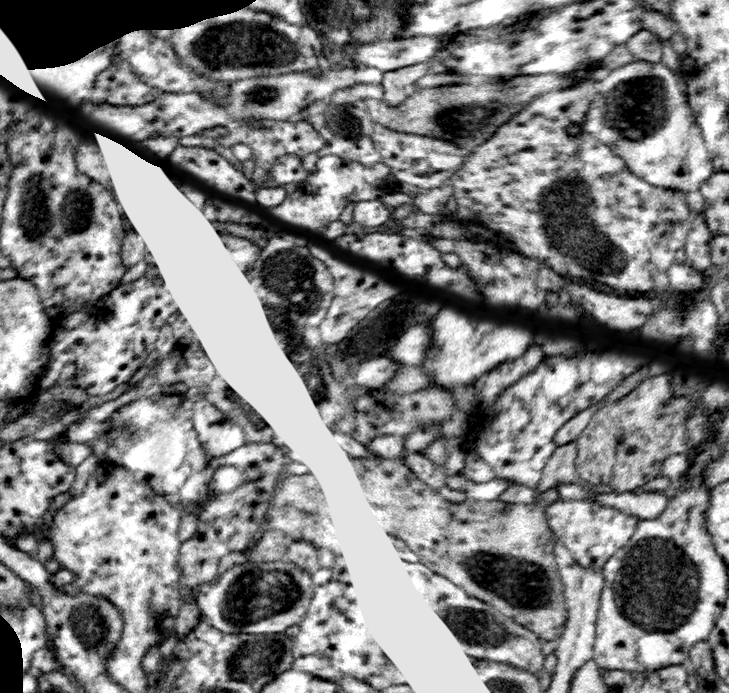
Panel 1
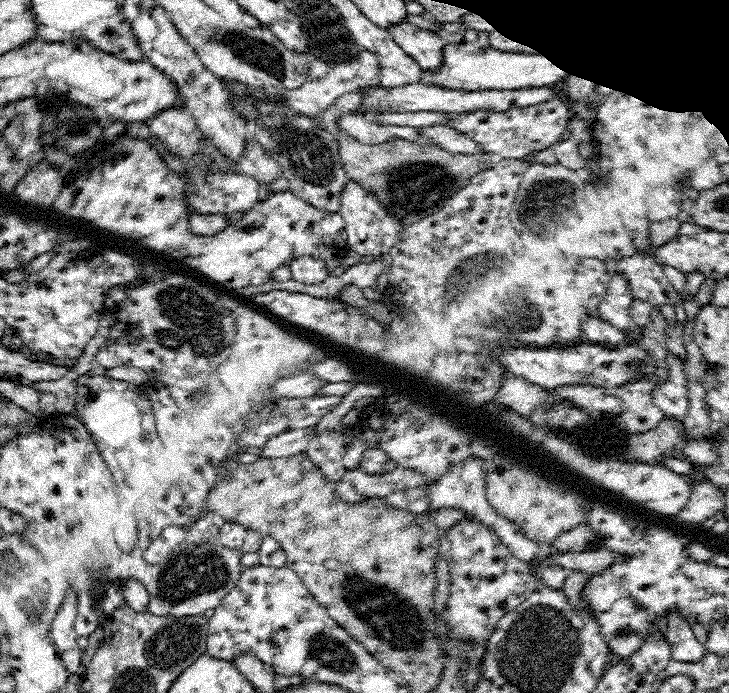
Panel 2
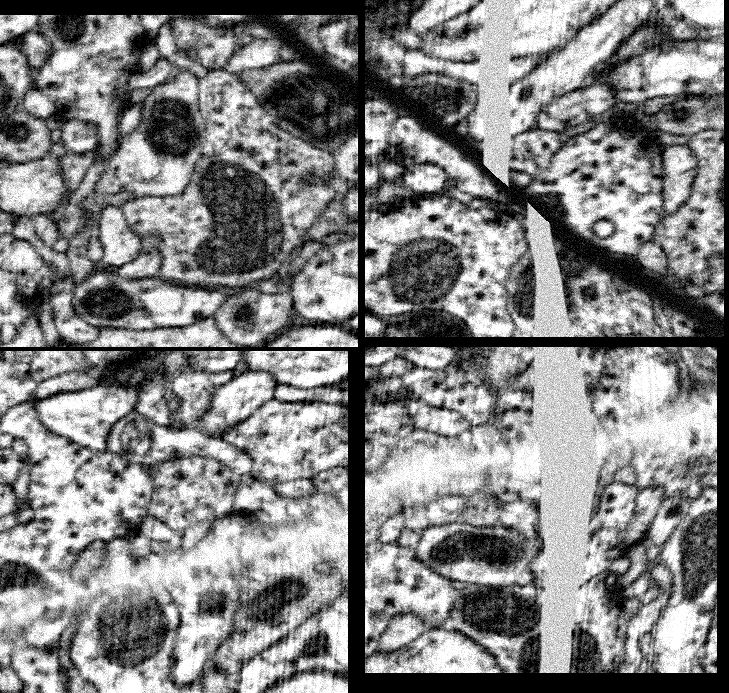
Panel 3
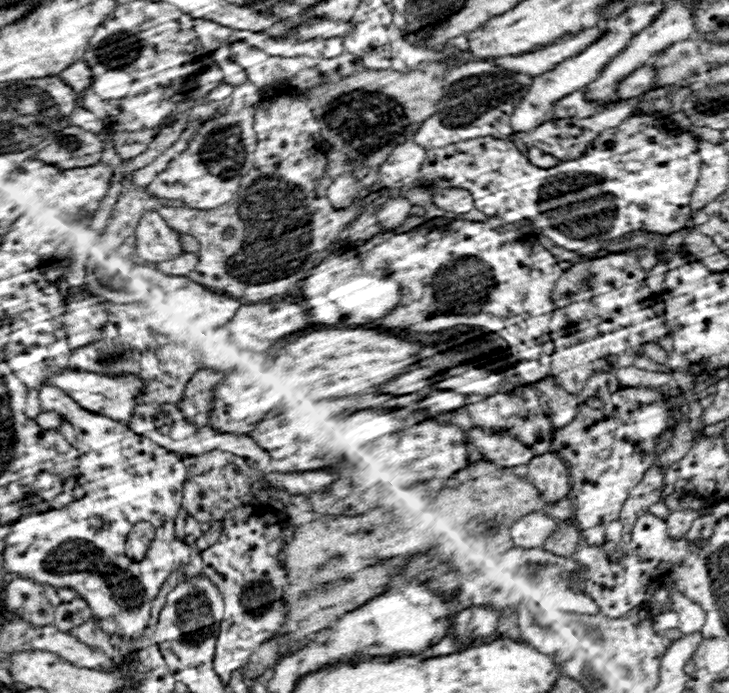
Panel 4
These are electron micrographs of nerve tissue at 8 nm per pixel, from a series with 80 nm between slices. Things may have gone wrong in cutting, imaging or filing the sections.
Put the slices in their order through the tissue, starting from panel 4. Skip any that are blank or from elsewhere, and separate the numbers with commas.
4, 3, 2, 1

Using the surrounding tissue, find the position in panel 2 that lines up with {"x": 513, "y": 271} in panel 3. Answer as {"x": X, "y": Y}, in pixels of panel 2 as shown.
{"x": 229, "y": 324}

